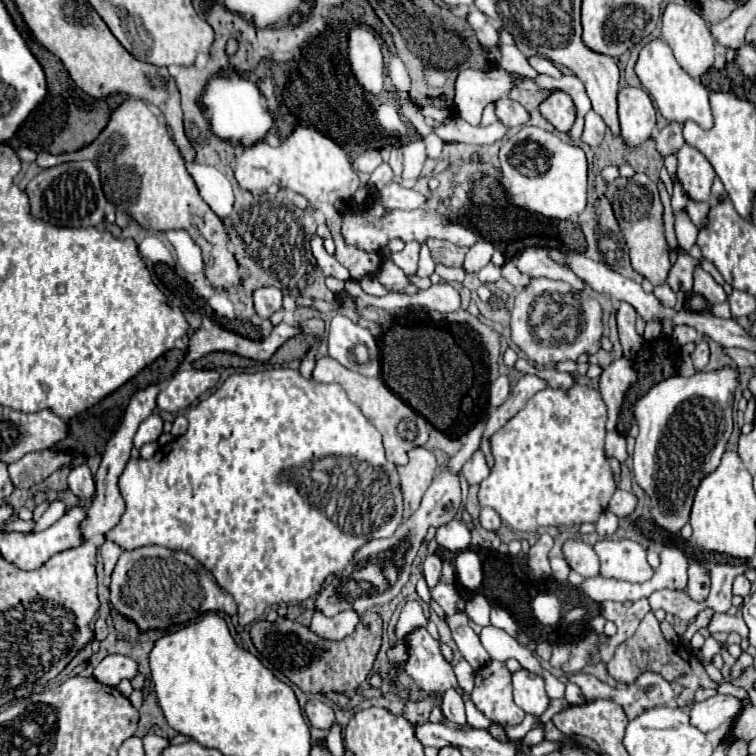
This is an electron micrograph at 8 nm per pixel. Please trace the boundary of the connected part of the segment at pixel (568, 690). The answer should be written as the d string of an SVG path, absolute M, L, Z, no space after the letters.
M563 678L562 681L565 684L565 699L570 705L580 705L586 701L577 685L570 683L567 678Z

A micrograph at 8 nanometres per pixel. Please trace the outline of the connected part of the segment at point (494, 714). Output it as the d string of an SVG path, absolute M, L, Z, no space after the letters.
M490 661L476 673L472 701L494 723L514 727L524 719L524 711L512 701L510 671L504 663Z

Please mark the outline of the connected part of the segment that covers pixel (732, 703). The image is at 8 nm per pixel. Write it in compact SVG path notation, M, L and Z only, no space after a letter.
M716 693L714 697L702 703L694 703L688 713L690 713L690 723L700 731L704 731L708 741L716 746L724 737L732 719L744 707L746 707L744 699Z

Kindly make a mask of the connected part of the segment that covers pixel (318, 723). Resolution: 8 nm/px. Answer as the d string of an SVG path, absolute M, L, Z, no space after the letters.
M310 699L304 707L304 713L310 721L310 725L314 727L320 727L320 729L330 729L334 725L334 709L324 703L322 699Z

